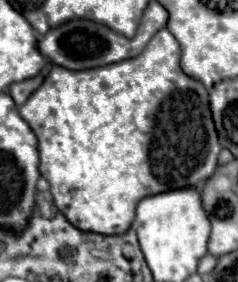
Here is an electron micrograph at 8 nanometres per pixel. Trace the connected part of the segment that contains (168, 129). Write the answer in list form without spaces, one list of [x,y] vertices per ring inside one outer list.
[[[166,28],[154,34],[142,54],[122,62],[80,72],[52,66],[40,88],[20,106],[20,116],[38,136],[40,174],[50,182],[54,204],[72,226],[86,232],[124,234],[142,198],[204,184],[222,150],[208,108],[208,92],[204,84],[182,72],[180,44]]]

